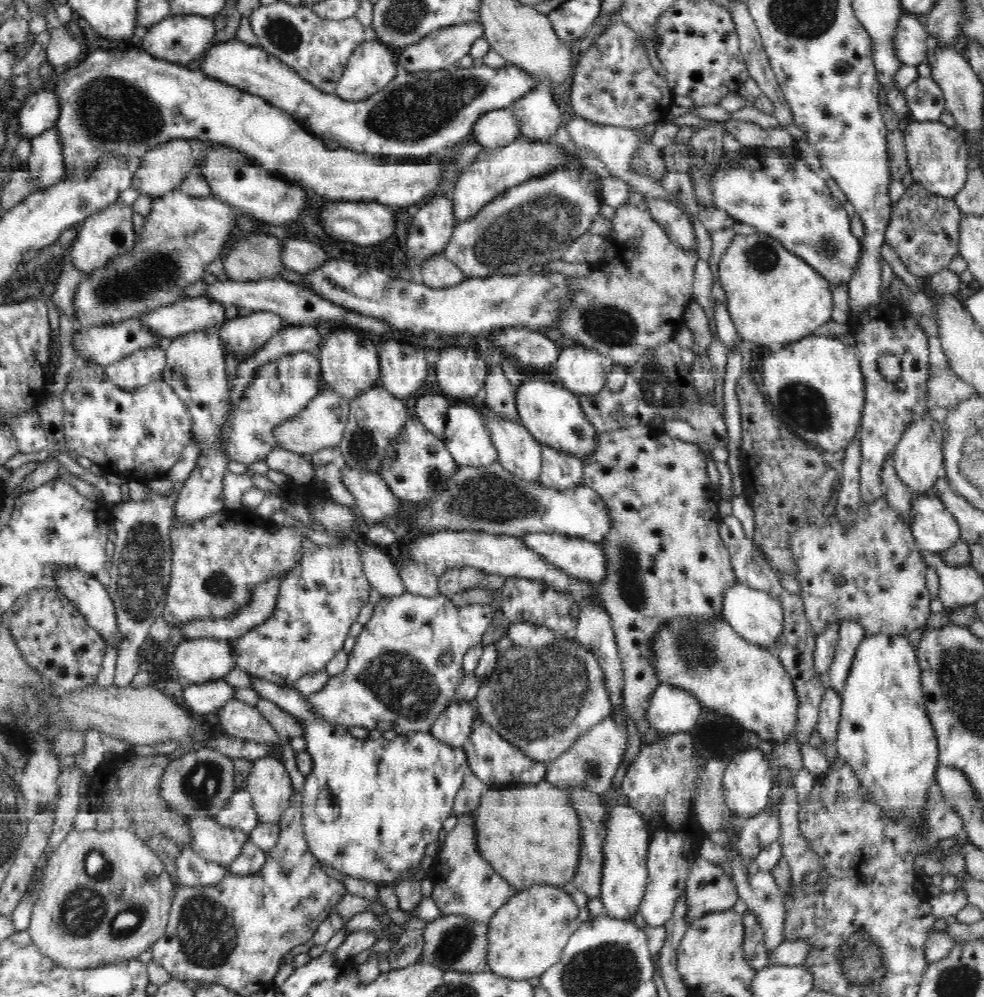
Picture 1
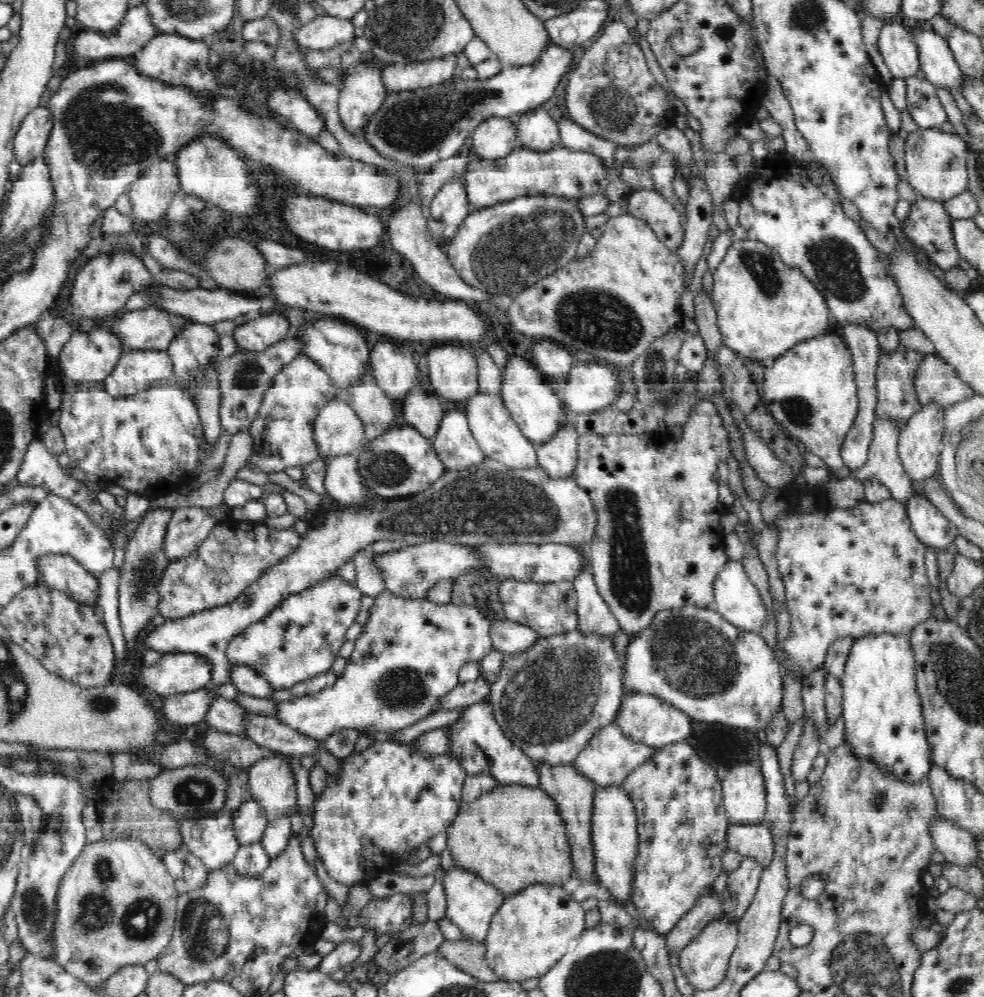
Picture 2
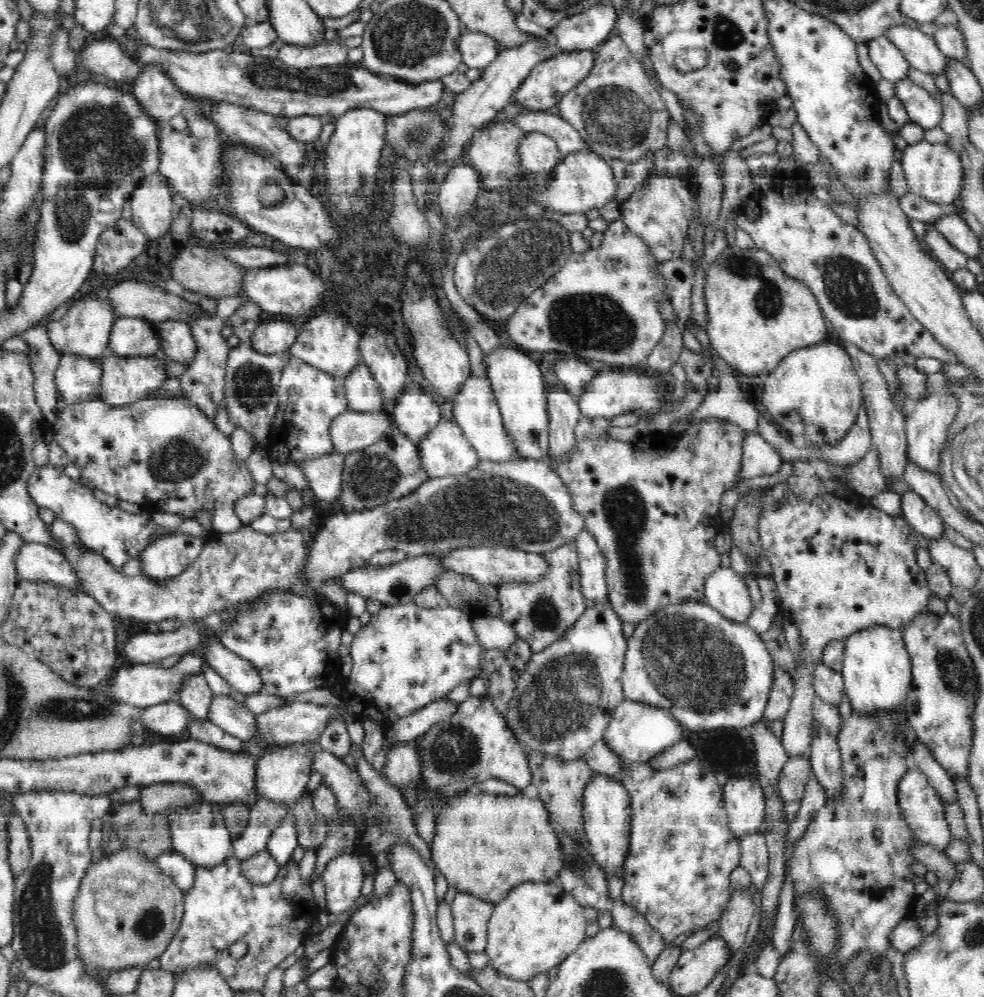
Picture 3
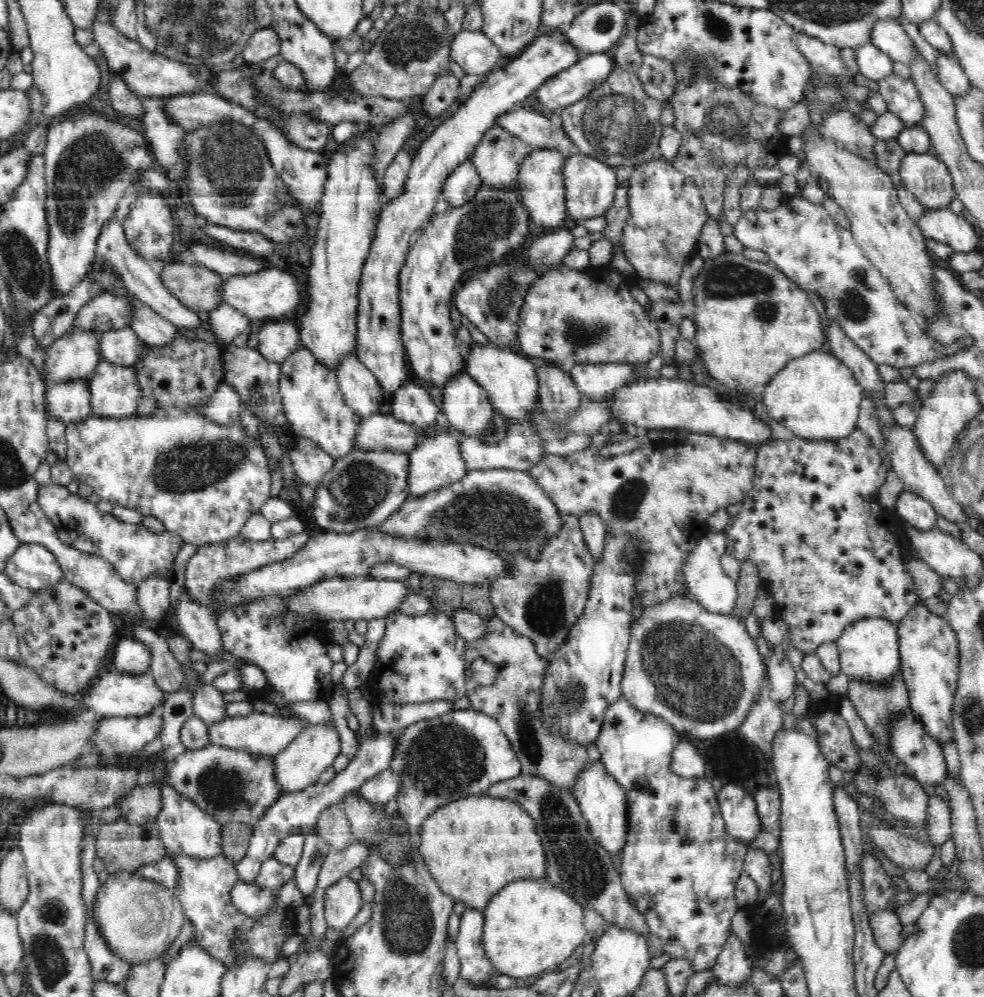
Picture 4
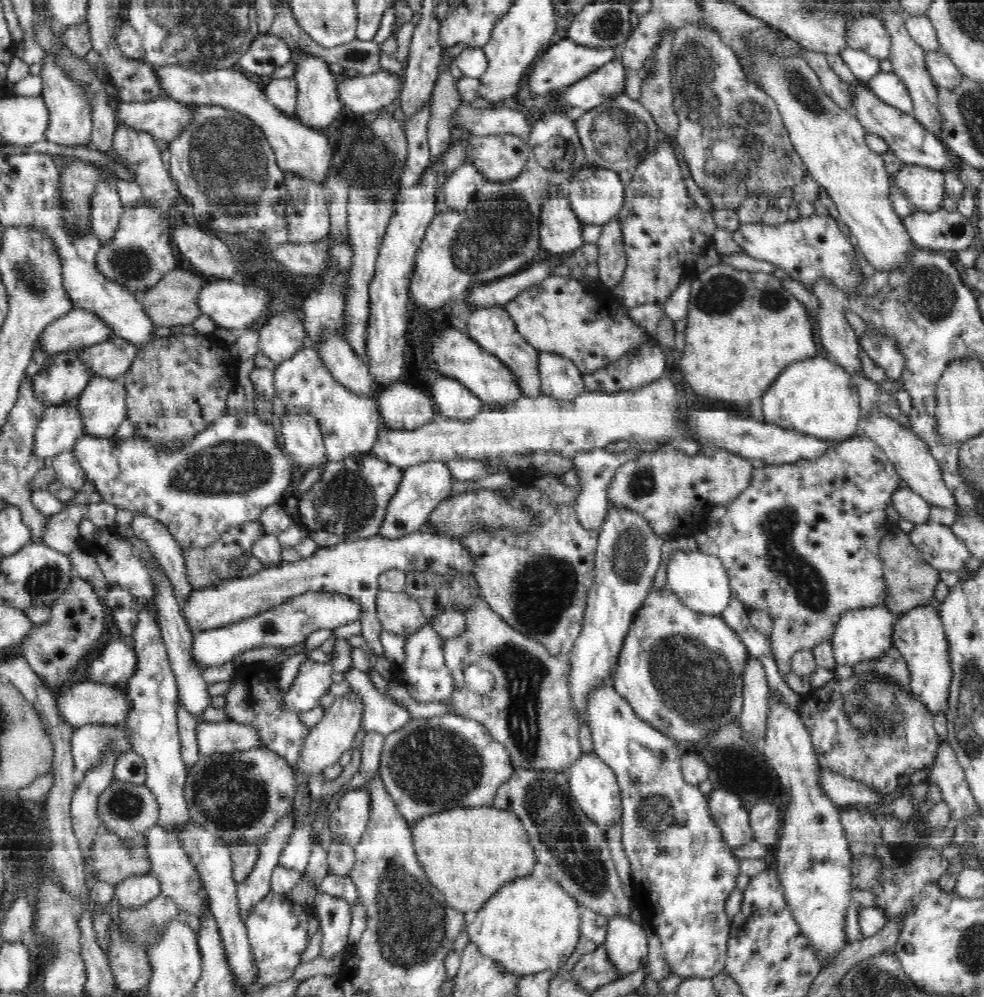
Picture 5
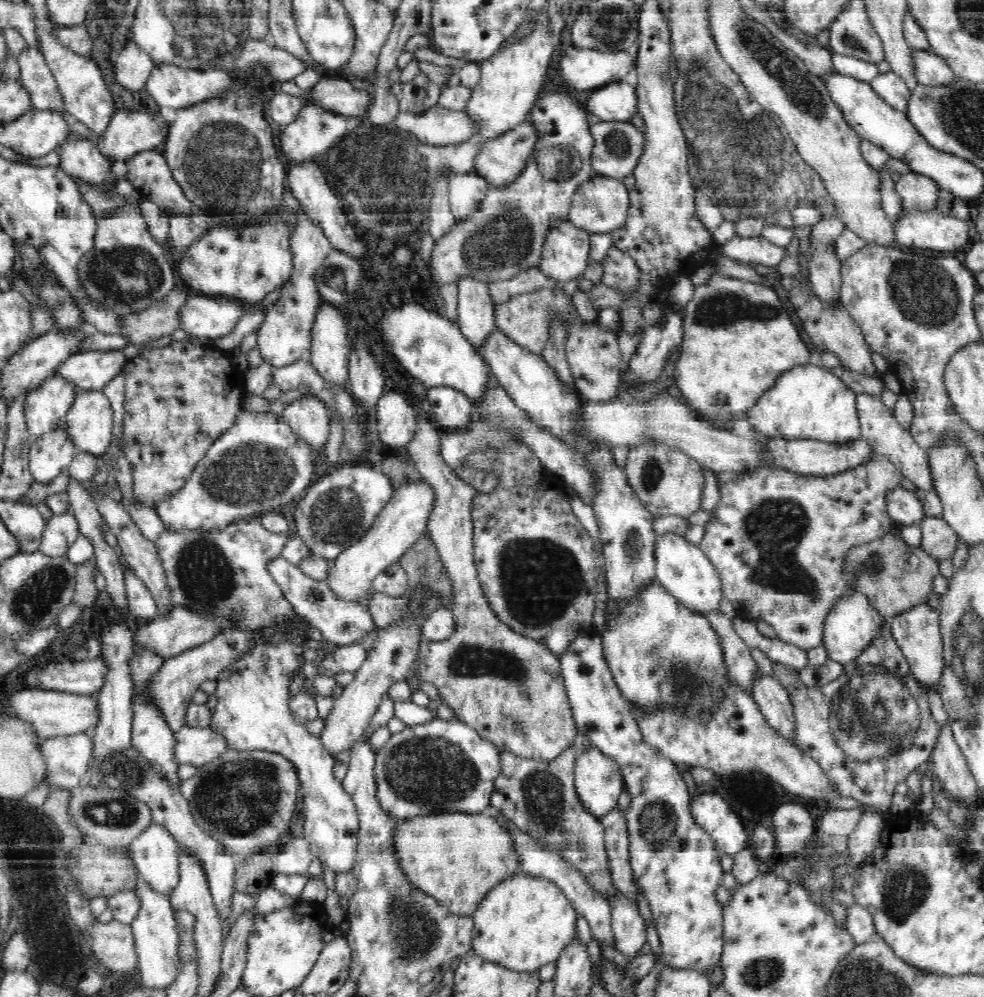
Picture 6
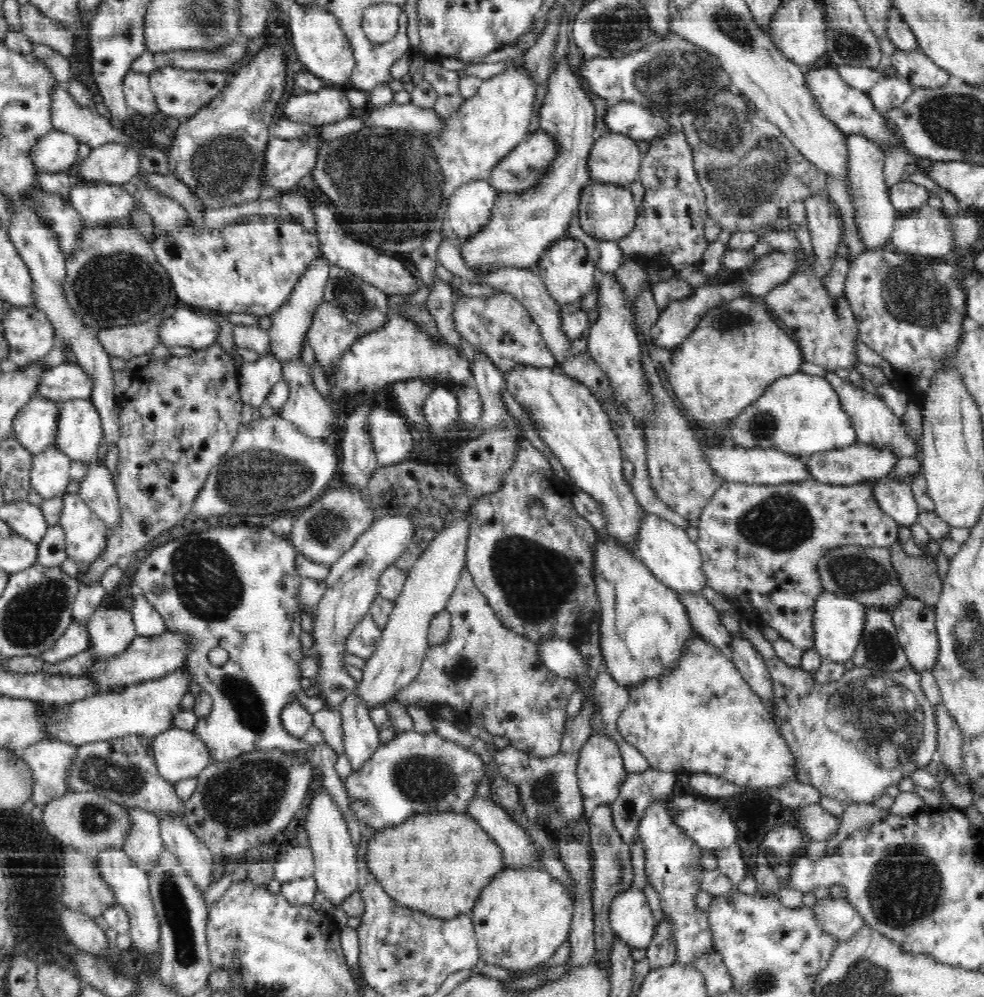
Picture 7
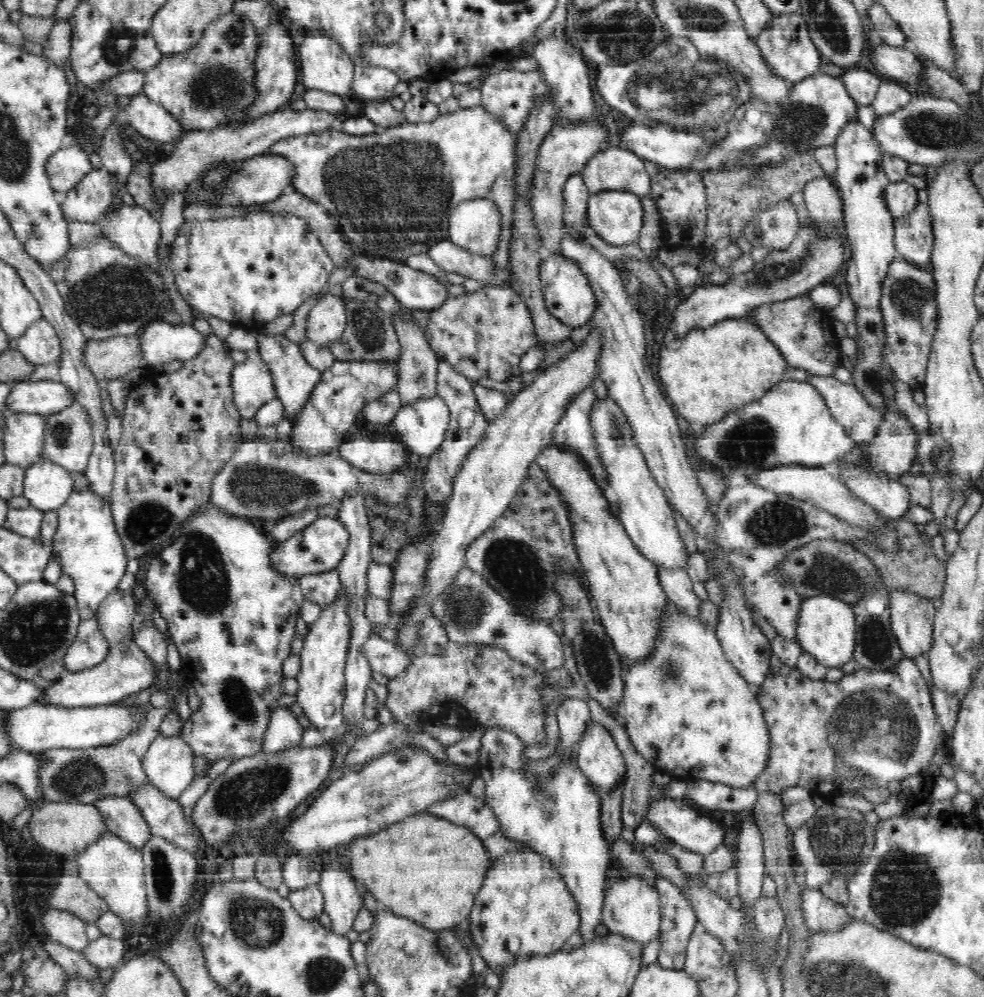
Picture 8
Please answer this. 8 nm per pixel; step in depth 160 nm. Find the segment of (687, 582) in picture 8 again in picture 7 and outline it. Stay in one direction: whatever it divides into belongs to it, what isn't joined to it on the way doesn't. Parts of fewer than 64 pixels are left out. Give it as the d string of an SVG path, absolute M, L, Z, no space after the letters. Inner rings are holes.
M680 592L679 601L686 609L687 620L692 628L716 645L730 657L729 638L730 632L720 621L720 615L708 600L702 595L694 595L694 592Z

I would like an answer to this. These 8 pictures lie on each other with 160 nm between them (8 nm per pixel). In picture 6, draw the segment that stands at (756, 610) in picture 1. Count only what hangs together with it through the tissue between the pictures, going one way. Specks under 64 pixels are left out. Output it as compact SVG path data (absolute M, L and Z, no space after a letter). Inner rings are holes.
M669 532L656 536L654 557L655 580L680 604L695 612L720 611L720 602L724 598L722 582L718 571L698 546L688 542L684 536Z

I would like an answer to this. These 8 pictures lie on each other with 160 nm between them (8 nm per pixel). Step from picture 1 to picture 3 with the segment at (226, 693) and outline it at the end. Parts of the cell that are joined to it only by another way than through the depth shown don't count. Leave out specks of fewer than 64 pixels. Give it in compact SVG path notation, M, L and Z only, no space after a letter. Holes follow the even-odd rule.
M168 701L143 710L139 721L134 720L133 732L145 730L163 735L178 735L183 732L194 716L186 707Z

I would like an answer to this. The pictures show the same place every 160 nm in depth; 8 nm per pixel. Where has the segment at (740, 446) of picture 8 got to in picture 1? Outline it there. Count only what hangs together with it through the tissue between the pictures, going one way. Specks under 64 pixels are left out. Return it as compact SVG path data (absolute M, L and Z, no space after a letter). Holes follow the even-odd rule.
M809 335L762 360L766 398L777 417L802 440L823 452L845 449L858 434L866 381L848 337Z

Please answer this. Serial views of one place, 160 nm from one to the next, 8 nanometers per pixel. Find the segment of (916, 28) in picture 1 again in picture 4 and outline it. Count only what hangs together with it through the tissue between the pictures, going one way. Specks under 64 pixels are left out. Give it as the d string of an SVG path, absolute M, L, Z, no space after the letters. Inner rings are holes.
M870 42L855 49L860 72L868 79L879 82L894 73L892 58L880 53Z

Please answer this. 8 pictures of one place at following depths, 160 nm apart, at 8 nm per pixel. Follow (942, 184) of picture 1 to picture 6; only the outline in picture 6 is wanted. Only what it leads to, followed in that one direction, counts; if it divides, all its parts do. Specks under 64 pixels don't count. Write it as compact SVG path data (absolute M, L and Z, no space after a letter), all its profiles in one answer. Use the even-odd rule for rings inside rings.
M912 170L900 176L900 180L895 183L895 190L906 212L936 209L936 200L941 191L928 176L916 174Z

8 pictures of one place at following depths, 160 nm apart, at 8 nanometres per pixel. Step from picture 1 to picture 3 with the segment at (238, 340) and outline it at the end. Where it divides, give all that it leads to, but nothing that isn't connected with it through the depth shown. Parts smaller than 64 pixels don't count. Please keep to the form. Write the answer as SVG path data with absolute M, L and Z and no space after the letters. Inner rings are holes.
M284 319L265 320L258 323L248 344L262 354L284 353L293 346L299 334L300 331Z

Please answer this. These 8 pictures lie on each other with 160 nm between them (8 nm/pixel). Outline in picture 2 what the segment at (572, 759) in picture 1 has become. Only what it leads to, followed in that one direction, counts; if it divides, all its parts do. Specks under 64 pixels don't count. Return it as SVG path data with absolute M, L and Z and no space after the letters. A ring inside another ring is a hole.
M614 720L600 731L594 733L588 746L580 752L576 760L572 762L572 765L597 786L612 785L620 787L622 781L632 771L653 757L652 754L655 753L656 749L648 745L638 744L638 742L630 740L630 737L623 736L622 732L619 732L619 728L615 726Z

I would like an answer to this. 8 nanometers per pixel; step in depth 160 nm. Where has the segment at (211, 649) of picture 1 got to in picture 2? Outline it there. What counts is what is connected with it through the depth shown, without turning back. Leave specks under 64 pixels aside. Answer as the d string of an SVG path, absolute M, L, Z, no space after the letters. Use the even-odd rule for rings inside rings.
M164 654L153 666L138 672L140 686L156 694L189 693L211 684L211 666L195 654Z

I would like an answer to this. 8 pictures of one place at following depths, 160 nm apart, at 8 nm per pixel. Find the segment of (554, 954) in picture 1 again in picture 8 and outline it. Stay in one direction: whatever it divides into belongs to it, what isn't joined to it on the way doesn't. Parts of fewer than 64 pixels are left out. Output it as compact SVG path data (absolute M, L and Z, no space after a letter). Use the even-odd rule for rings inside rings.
M530 849L508 851L506 854L492 859L490 870L474 898L470 913L469 935L480 956L490 966L510 962L512 956L506 948L506 939L516 936L520 939L520 947L516 954L546 954L562 950L566 941L580 930L580 909L573 893L566 886L565 879L554 868L554 862L547 856Z

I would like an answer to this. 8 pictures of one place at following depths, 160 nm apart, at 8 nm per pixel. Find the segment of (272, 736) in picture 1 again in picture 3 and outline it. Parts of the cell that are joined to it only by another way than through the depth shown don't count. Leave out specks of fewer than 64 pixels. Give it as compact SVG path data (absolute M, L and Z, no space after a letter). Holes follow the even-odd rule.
M203 674L184 679L182 690L178 695L182 706L186 707L195 718L208 719L213 692Z

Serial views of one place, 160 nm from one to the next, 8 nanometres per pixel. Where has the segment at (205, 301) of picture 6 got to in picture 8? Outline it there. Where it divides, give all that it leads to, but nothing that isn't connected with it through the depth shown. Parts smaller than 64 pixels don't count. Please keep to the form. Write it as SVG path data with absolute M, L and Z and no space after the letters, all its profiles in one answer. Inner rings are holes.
M152 322L139 337L141 362L146 360L146 364L156 366L170 361L188 361L207 344L202 334L193 324Z

